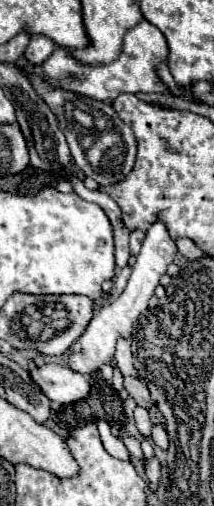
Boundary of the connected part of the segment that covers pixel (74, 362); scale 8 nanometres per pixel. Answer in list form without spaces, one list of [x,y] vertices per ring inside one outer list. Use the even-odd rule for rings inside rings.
[[[156,219],[150,225],[150,229],[146,231],[146,237],[142,241],[142,249],[136,257],[136,263],[132,267],[132,275],[126,283],[126,289],[122,291],[120,297],[116,297],[114,301],[110,301],[108,305],[104,305],[102,309],[96,311],[88,329],[78,339],[80,349],[66,357],[66,361],[64,361],[66,367],[70,367],[72,371],[78,371],[78,373],[88,373],[88,375],[98,373],[102,365],[112,365],[114,367],[112,357],[114,357],[116,341],[120,337],[130,337],[132,335],[136,319],[148,309],[148,299],[154,295],[154,289],[160,283],[160,275],[166,273],[166,267],[174,261],[174,255],[176,255],[176,243],[170,239],[166,225],[160,219]]]

